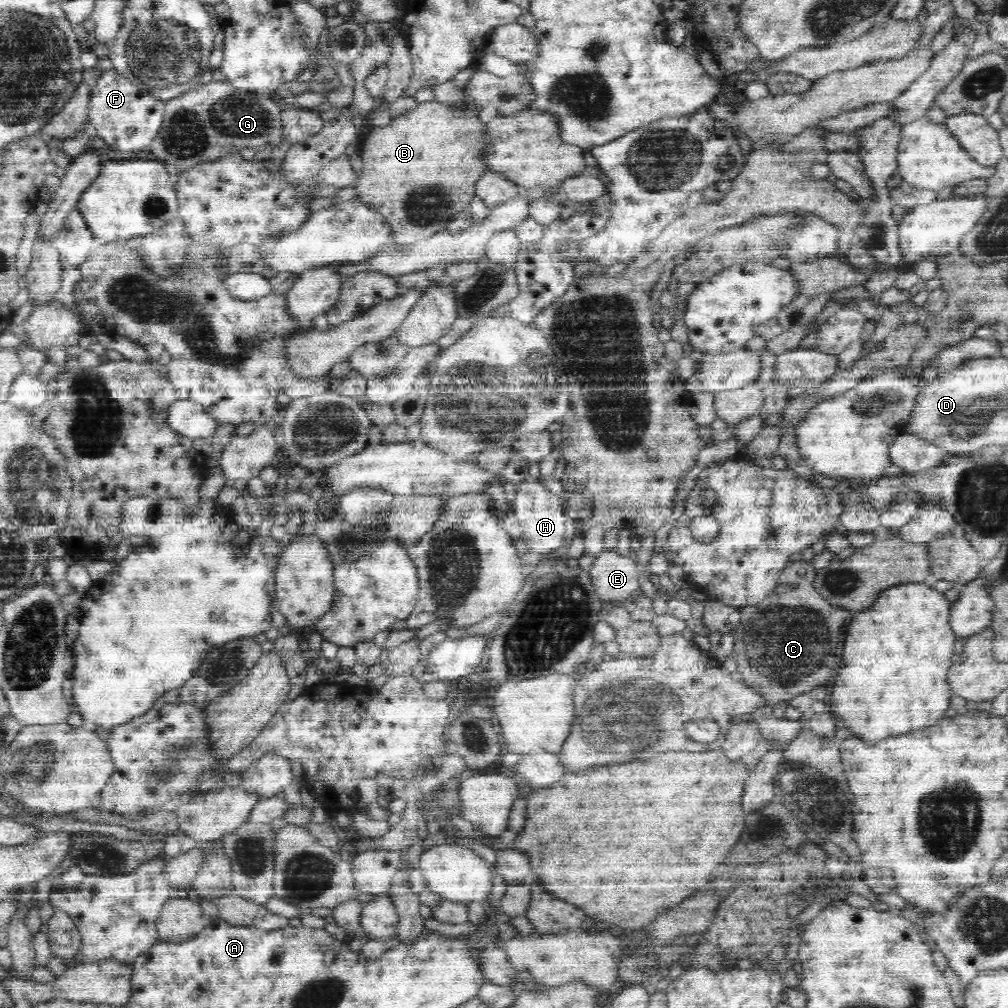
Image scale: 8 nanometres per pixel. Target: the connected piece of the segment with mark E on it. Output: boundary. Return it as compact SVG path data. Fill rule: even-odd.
M606 550L593 560L589 570L596 594L614 606L633 600L640 591L637 560Z

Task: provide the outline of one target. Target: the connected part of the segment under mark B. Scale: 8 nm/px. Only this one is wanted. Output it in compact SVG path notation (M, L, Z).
M433 98L399 114L388 126L370 131L364 140L359 154L362 172L360 180L354 185L357 197L388 218L388 224L395 230L395 242L414 244L428 240L437 232L446 230L458 212L469 208L476 196L476 185L490 170L486 154L493 136L490 135L490 126L480 119L480 110L482 104L471 99L450 103L438 102Z

